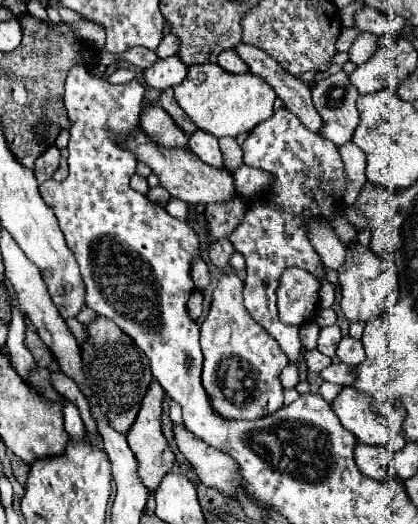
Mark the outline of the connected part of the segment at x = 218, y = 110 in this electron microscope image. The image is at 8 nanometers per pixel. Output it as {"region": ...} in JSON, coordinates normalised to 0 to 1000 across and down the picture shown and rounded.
{"region":[[[467,122],[452,130],[447,149],[414,168],[428,202],[443,218],[471,237],[471,244],[533,263],[533,260],[572,260],[581,252],[600,252],[620,233],[639,229],[653,218],[658,176],[653,168],[624,153],[620,145],[591,141],[553,141],[538,137],[524,122]]]}

